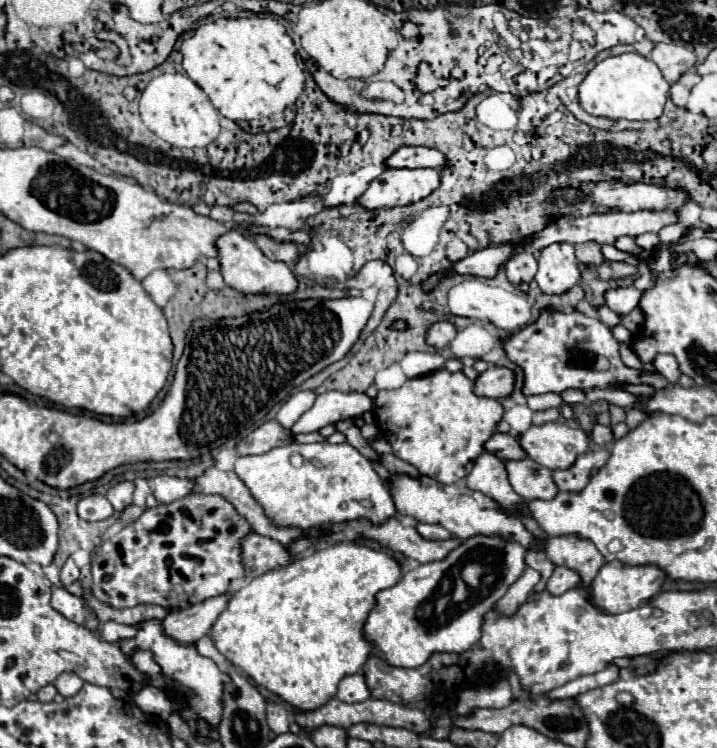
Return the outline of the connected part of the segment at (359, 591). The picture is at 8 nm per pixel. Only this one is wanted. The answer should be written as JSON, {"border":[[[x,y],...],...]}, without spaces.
{"border":[[[350,541],[334,543],[314,551],[314,555],[296,559],[284,569],[268,571],[236,591],[216,619],[210,637],[216,649],[258,685],[300,711],[314,711],[328,703],[328,699],[336,695],[338,683],[358,673],[370,657],[372,645],[364,639],[362,627],[374,607],[374,595],[380,589],[394,587],[398,581],[400,565],[390,555]]]}

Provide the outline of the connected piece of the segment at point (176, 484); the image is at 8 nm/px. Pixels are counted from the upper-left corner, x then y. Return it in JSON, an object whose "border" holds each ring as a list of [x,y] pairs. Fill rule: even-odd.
{"border":[[[152,477],[148,479],[148,485],[158,503],[172,503],[194,491],[192,479],[178,479],[178,477]]]}

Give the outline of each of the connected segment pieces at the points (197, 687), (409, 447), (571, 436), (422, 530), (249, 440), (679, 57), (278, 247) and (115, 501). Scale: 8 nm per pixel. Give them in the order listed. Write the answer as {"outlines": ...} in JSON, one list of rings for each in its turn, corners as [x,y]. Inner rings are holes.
{"outlines":[[[[154,619],[154,621],[148,621],[148,623],[138,625],[136,637],[130,639],[130,641],[122,641],[120,647],[122,647],[122,651],[124,651],[126,655],[132,655],[134,649],[150,649],[150,651],[154,653],[154,659],[156,659],[158,665],[162,667],[162,673],[166,673],[166,675],[172,677],[174,681],[178,681],[178,683],[182,683],[184,687],[188,687],[188,689],[194,691],[194,697],[192,697],[192,699],[180,695],[178,691],[170,691],[170,693],[168,693],[172,699],[186,699],[186,701],[188,701],[190,709],[180,711],[182,719],[198,719],[198,717],[202,717],[202,719],[206,719],[212,727],[216,727],[216,725],[220,723],[220,715],[222,715],[220,697],[222,697],[222,685],[224,685],[224,681],[228,681],[228,675],[224,675],[224,673],[216,667],[214,661],[210,661],[210,659],[198,655],[194,645],[188,645],[188,647],[186,647],[186,645],[176,643],[174,639],[170,639],[168,635],[164,635],[164,629],[160,627],[160,621]]],[[[446,369],[408,379],[394,391],[378,391],[374,399],[374,425],[380,435],[390,441],[392,453],[414,465],[422,475],[428,475],[440,483],[456,483],[470,473],[474,461],[484,453],[484,443],[498,431],[498,423],[504,419],[504,413],[506,411],[498,399],[478,397],[474,393],[474,381],[470,381],[464,373],[450,373]]],[[[544,423],[544,425],[532,425],[530,429],[526,429],[518,443],[522,445],[522,449],[528,453],[528,457],[552,471],[556,469],[568,469],[572,467],[572,463],[576,463],[576,459],[584,453],[588,453],[592,449],[592,439],[584,429],[574,429],[568,427],[564,423]]],[[[418,523],[416,531],[424,537],[424,539],[450,539],[452,533],[446,531],[442,525],[430,525],[430,523]]],[[[266,421],[256,431],[252,431],[246,439],[242,439],[238,443],[238,455],[260,455],[260,453],[266,453],[266,451],[270,451],[274,447],[288,445],[288,443],[292,443],[292,431],[284,429],[278,421]]],[[[658,43],[650,59],[660,67],[662,75],[670,83],[676,83],[676,79],[680,79],[684,71],[690,71],[696,65],[696,55],[692,55],[692,51],[678,45],[666,45],[666,43]]],[[[256,235],[254,241],[262,249],[262,253],[272,261],[298,263],[298,259],[300,259],[300,249],[294,243],[276,243],[266,235]]],[[[124,481],[124,483],[118,483],[116,487],[112,487],[106,493],[106,499],[114,505],[116,511],[124,511],[132,503],[132,491],[134,491],[134,483]]]]}

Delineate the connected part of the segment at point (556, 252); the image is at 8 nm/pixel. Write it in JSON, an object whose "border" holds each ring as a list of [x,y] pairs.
{"border":[[[554,243],[540,251],[536,283],[546,295],[562,295],[580,281],[580,267],[574,247],[568,243]]]}

